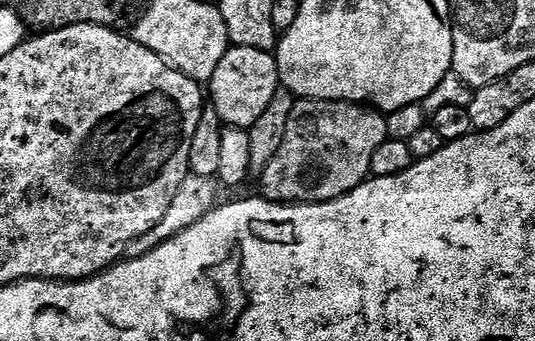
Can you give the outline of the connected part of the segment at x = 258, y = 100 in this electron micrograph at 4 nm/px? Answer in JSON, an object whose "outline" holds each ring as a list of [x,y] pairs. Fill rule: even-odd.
{"outline":[[[232,45],[226,55],[222,55],[222,63],[218,63],[218,71],[214,71],[210,88],[210,105],[218,111],[221,122],[234,129],[251,130],[252,124],[266,107],[270,107],[270,99],[274,99],[281,88],[276,58],[267,49]]]}

